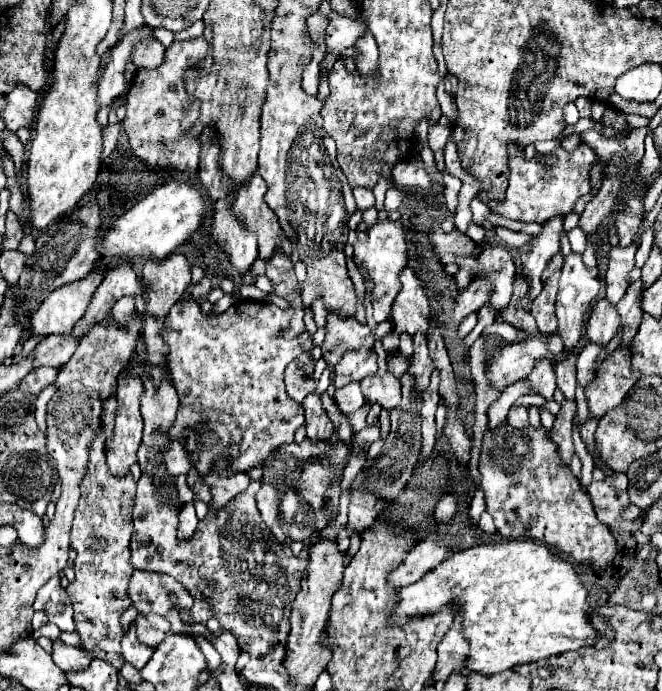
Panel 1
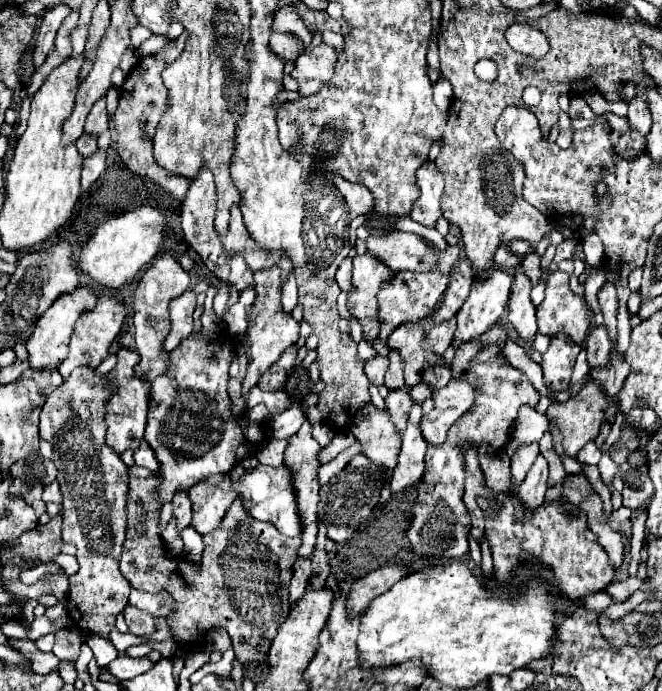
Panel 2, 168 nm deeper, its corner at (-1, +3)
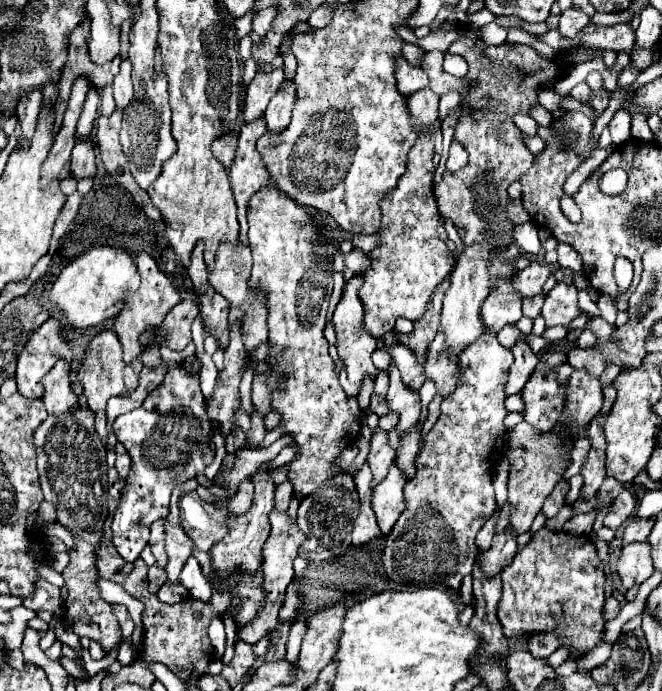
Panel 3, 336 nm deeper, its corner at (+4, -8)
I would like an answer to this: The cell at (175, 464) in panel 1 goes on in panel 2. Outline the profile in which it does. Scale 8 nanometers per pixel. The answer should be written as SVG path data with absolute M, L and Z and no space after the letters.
M142 441L140 449L134 453L134 461L136 461L138 467L148 467L148 469L154 471L154 473L160 471L160 463L156 461L156 455L154 455L152 447L148 447L146 441Z

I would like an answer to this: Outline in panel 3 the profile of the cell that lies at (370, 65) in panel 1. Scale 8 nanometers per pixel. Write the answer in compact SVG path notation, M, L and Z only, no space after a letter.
M267 10L257 12L257 16L255 16L253 22L251 22L251 32L259 34L259 36L265 36L265 32L271 28L273 18L275 18L275 10L269 10L269 14L265 14L265 12L267 12Z

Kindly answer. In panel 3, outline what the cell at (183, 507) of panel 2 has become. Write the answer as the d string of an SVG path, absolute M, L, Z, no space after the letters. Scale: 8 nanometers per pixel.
M157 520L151 524L151 538L149 538L149 546L151 546L151 552L155 556L155 564L159 568L163 568L167 564L167 554L165 554L165 530L163 530L163 524L165 520Z

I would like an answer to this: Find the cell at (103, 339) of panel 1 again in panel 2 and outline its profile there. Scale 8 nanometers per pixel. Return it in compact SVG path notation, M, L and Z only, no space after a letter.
M78 367L72 375L46 399L44 409L40 413L40 435L50 439L54 445L54 465L58 469L58 481L64 495L64 529L62 539L66 543L76 545L76 559L78 559L78 573L70 577L70 593L72 605L78 607L80 619L77 626L88 633L100 635L108 639L110 631L114 629L116 615L124 611L130 595L130 583L120 573L120 553L126 535L126 521L128 521L128 465L120 459L116 451L112 451L104 437L106 437L106 403L112 397L112 381L108 373L98 373L94 367Z

